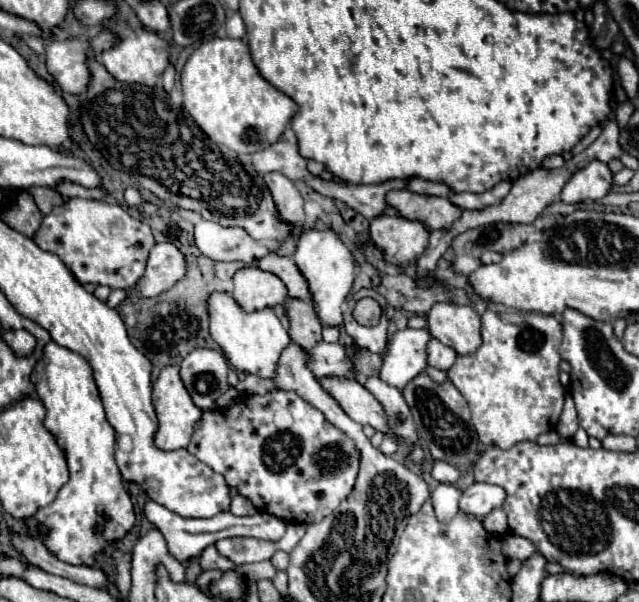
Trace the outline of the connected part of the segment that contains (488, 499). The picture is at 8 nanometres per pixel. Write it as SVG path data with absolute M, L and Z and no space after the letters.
M473 482L461 492L459 508L477 518L485 518L491 510L501 508L503 502L505 502L505 490L501 490L501 486Z

